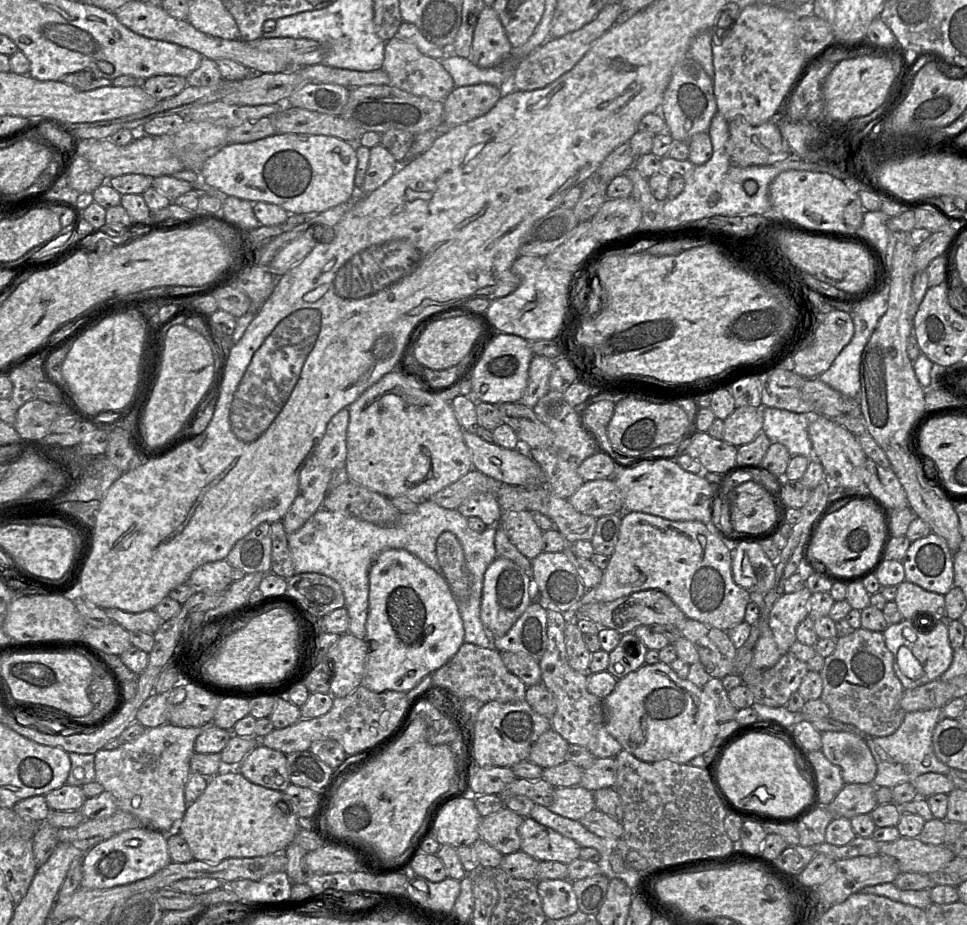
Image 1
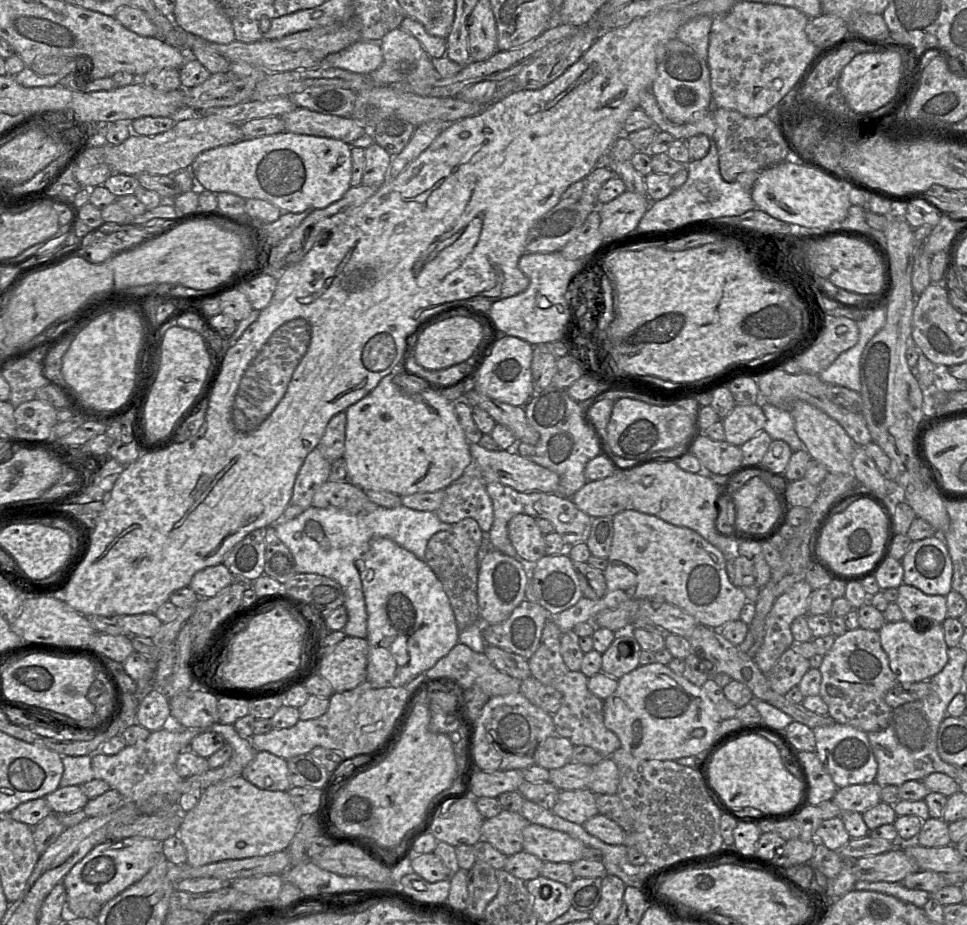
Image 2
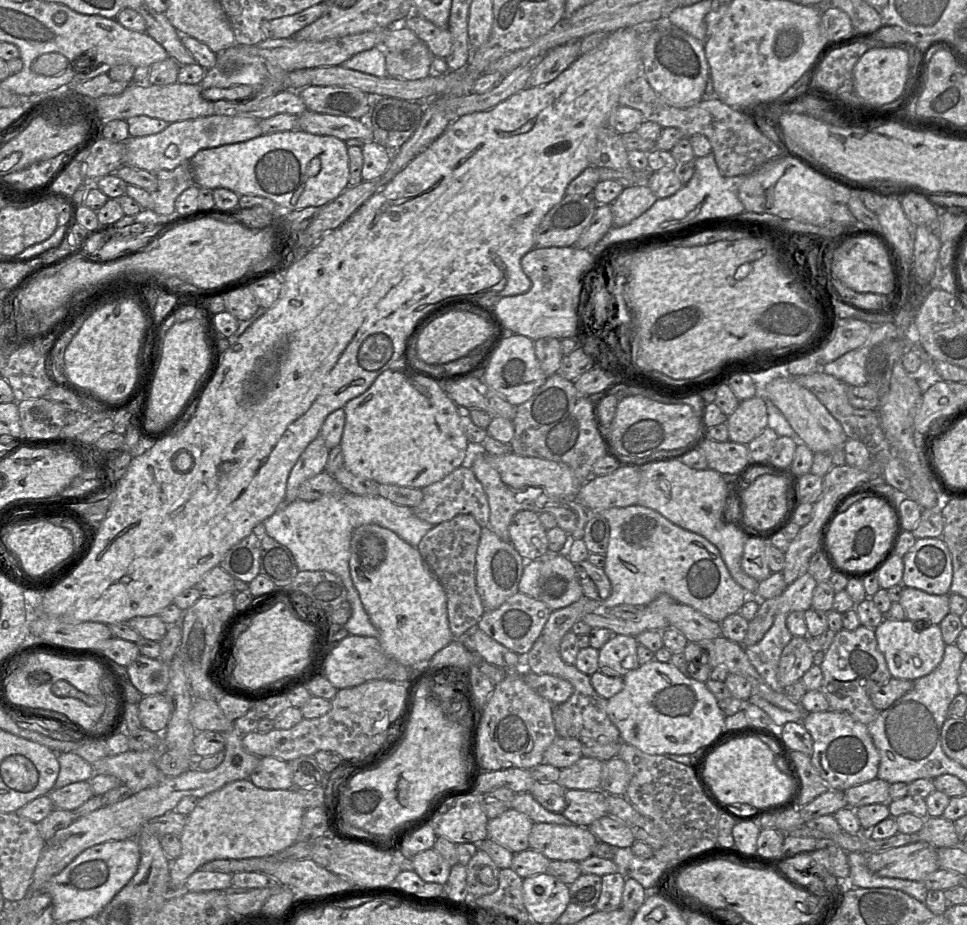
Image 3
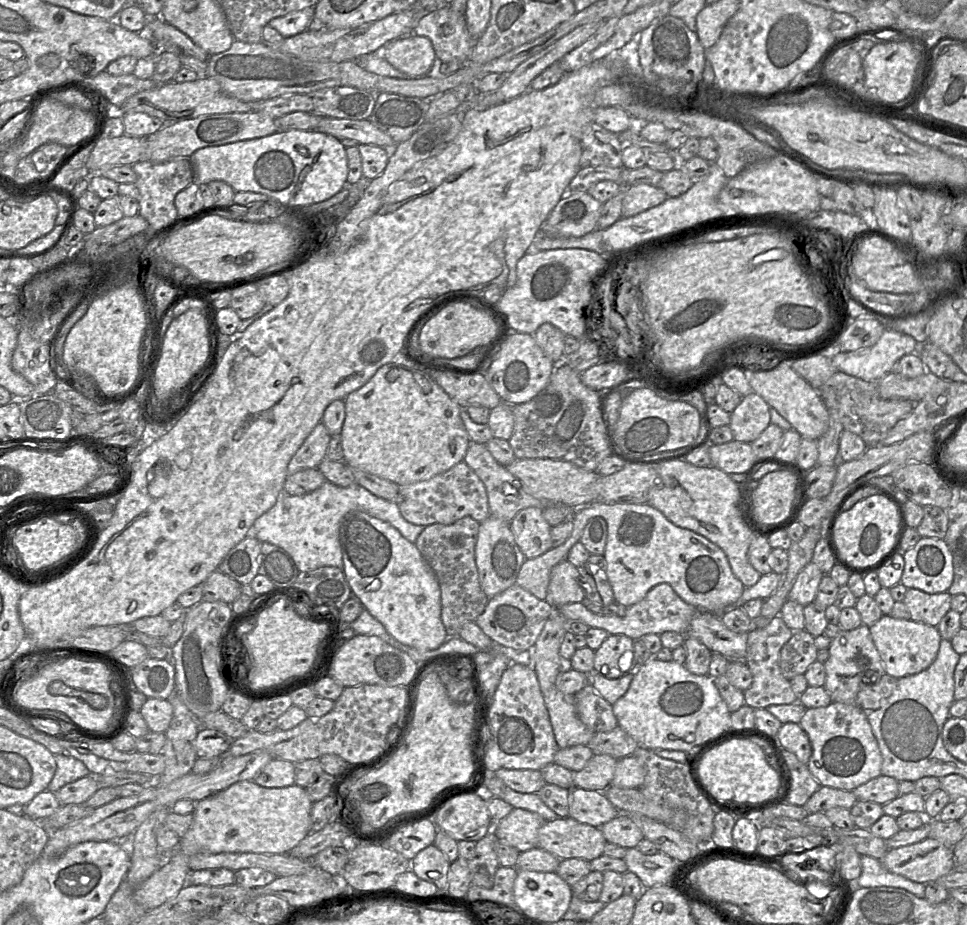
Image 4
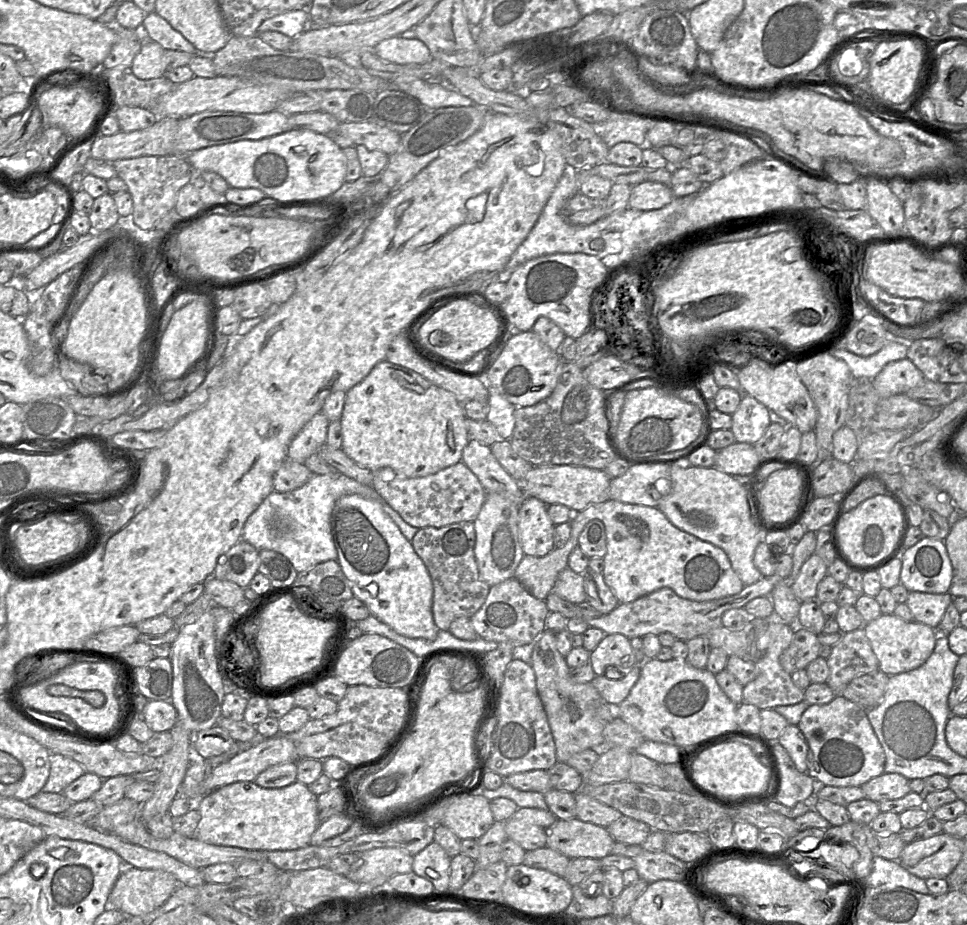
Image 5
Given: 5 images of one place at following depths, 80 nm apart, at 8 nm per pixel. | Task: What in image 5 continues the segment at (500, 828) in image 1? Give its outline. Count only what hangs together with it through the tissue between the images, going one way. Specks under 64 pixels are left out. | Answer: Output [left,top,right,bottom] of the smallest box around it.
[505,808,556,851]

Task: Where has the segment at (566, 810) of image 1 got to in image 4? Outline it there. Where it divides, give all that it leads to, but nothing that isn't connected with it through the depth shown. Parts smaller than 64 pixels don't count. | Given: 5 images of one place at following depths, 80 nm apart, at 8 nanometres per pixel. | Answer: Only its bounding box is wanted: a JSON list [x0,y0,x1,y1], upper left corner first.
[569,787,619,828]

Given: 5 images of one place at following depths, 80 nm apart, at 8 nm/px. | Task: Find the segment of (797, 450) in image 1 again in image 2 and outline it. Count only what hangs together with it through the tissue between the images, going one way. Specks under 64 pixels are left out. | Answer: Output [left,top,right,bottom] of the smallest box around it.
[759,401,806,452]

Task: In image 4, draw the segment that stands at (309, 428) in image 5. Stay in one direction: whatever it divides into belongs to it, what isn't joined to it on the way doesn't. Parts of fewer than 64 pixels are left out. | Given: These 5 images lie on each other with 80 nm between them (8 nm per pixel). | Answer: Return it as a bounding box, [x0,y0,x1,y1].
[287,422,330,475]

